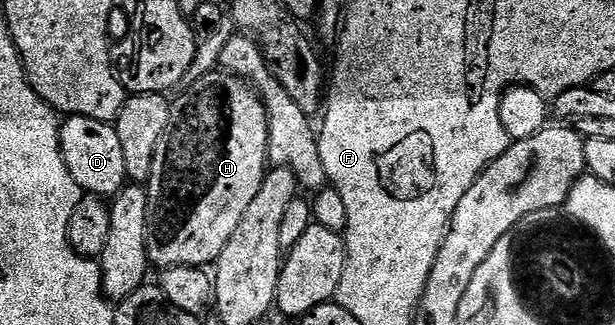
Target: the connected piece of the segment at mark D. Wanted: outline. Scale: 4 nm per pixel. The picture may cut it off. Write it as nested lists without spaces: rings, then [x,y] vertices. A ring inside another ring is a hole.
[[[77,114],[65,117],[60,123],[60,151],[66,168],[70,168],[70,176],[74,176],[84,194],[96,194],[108,200],[119,194],[129,181],[122,143],[112,122]]]

